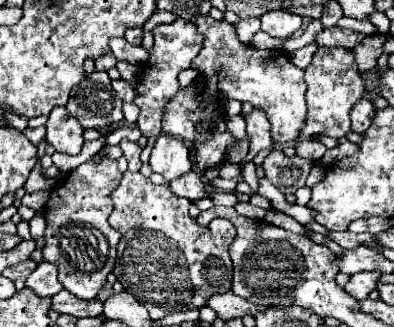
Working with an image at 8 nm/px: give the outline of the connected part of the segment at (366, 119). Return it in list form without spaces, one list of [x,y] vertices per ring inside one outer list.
[[[366,98],[358,100],[354,104],[354,110],[350,112],[352,130],[354,132],[366,132],[370,122],[372,122],[372,118],[374,118],[374,112],[376,112],[376,108],[374,108],[374,104],[370,100],[366,100]]]

